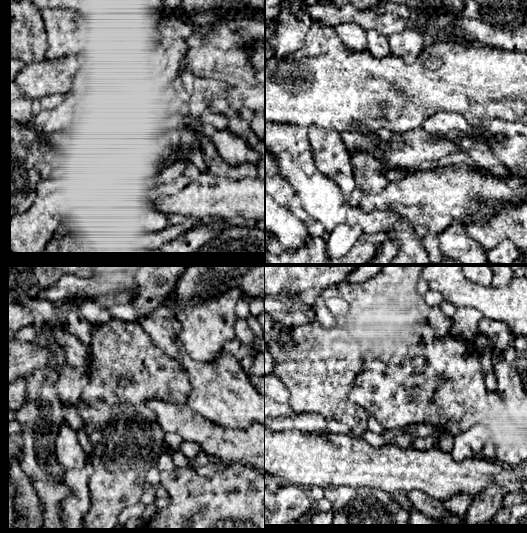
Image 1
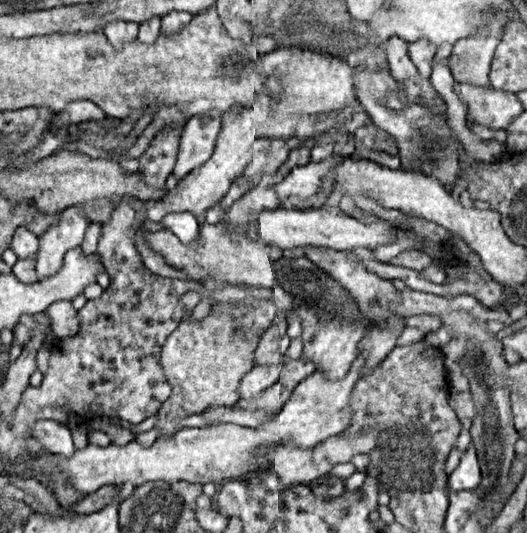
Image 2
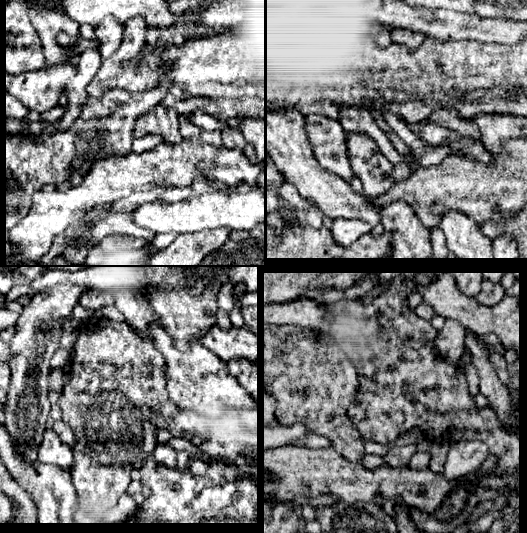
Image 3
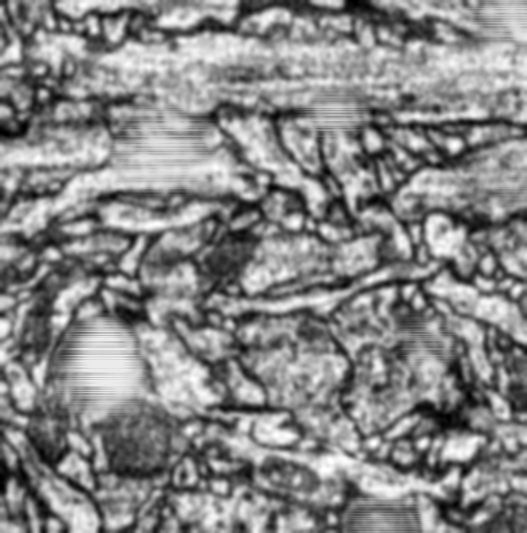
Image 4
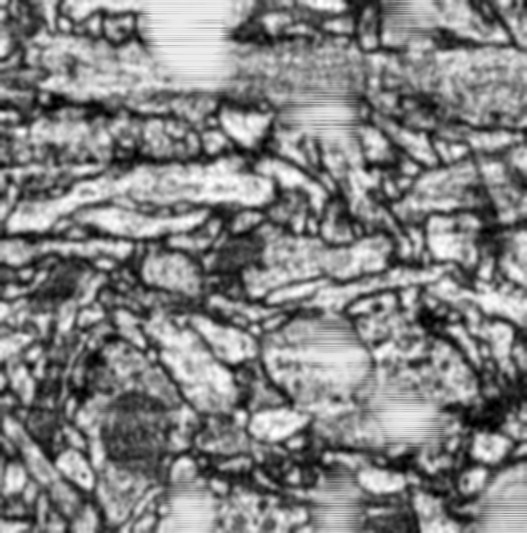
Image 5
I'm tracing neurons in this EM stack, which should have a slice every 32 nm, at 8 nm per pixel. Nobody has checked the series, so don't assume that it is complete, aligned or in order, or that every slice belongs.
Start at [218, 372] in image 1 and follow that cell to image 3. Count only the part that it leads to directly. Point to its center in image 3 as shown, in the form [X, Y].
[195, 380]

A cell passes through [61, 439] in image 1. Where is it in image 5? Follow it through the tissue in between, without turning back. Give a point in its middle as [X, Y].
[77, 473]

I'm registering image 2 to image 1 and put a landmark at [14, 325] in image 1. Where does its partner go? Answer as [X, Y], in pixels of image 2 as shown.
[522, 346]

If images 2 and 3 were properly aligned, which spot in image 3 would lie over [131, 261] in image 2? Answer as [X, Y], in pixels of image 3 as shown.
[385, 282]

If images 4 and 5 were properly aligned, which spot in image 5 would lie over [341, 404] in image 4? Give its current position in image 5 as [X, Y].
[367, 408]

